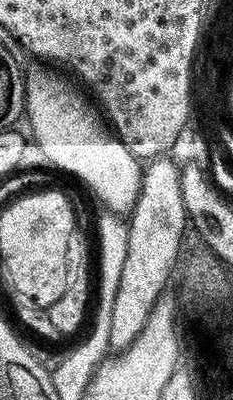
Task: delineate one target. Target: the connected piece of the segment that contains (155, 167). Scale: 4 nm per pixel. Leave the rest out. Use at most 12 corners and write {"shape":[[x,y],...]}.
{"shape":[[180,167],[142,171],[109,346],[143,330],[189,223]]}

